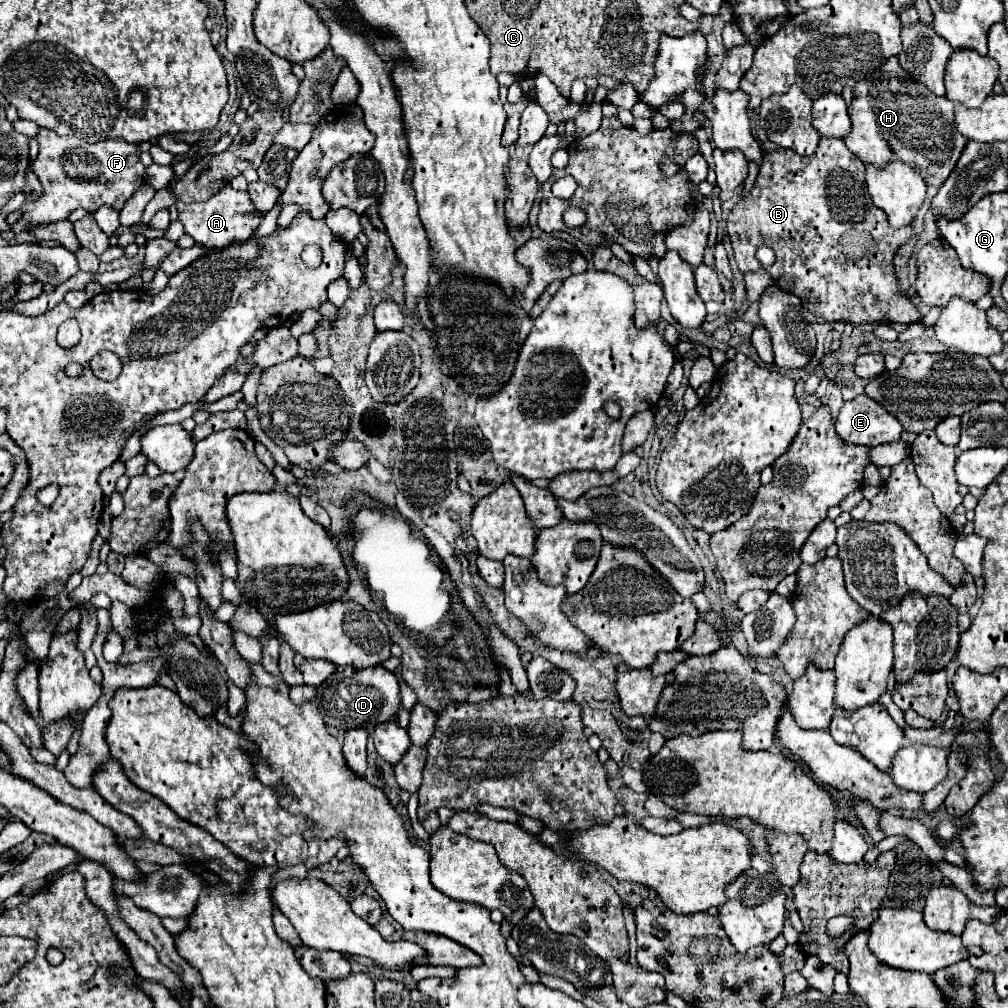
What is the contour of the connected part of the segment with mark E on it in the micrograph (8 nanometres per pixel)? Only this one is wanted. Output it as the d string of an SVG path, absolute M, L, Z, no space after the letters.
M866 395L846 401L834 417L834 427L842 441L866 447L898 441L904 431L896 417L892 417Z

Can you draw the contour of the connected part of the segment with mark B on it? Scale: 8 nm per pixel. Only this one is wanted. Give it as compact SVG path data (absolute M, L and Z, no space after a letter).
M820 139L820 145L812 157L802 157L792 149L776 149L764 155L756 185L750 195L740 199L728 217L728 237L734 249L738 269L758 271L762 265L756 259L756 251L768 245L776 253L774 265L768 267L774 283L800 297L804 309L826 321L842 323L872 323L872 321L920 321L916 305L898 293L898 279L894 275L892 259L896 249L912 237L912 227L892 229L880 209L872 205L864 181L864 163L846 147L840 139Z

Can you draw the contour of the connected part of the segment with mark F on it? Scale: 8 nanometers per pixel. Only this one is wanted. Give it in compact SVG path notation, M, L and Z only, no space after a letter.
M48 129L38 133L40 153L32 169L38 175L44 195L38 201L24 203L24 217L10 227L10 231L20 233L30 223L54 223L66 219L74 209L82 207L88 213L98 211L102 205L122 209L132 193L144 183L144 165L138 157L138 147L126 141L98 141L86 143L78 137L58 137Z

